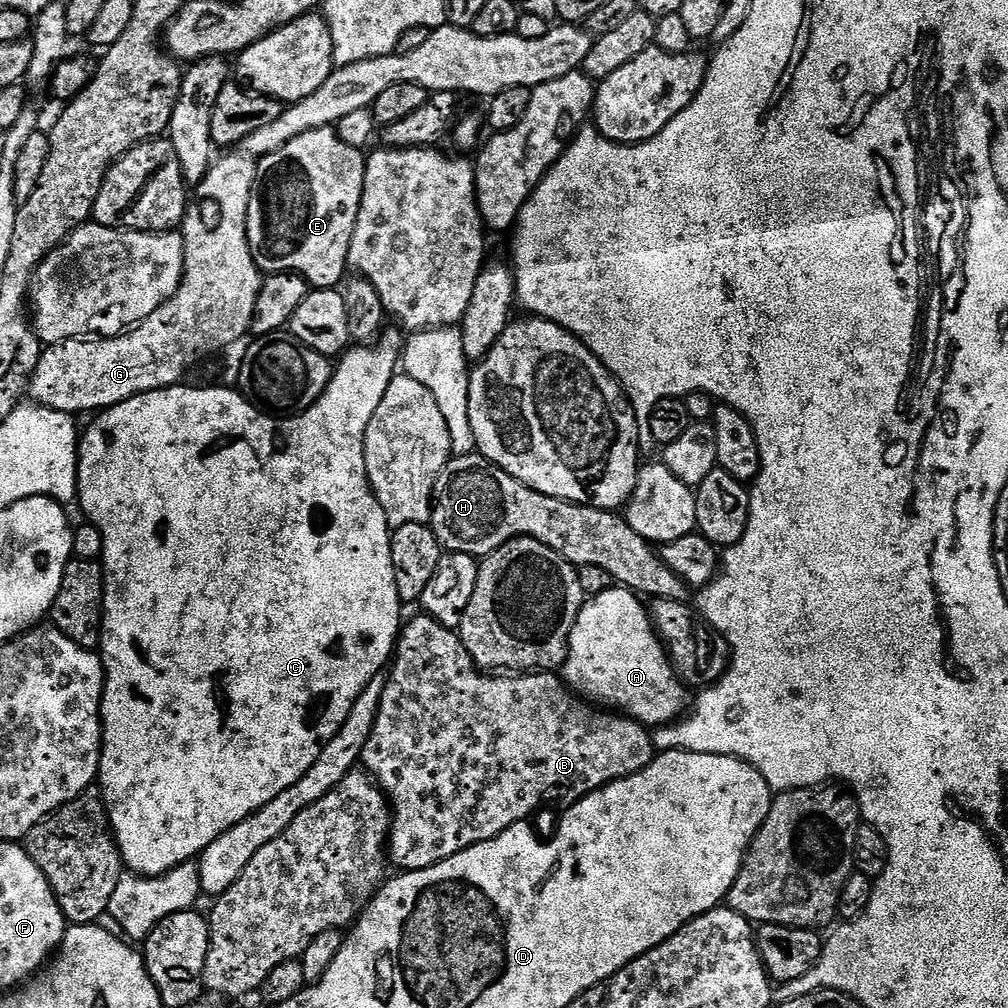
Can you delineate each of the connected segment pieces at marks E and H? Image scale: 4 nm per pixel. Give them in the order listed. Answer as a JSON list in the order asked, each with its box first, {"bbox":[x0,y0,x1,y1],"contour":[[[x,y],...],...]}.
[{"bbox":[248,126,365,289],"contour":[[[332,126],[298,134],[286,146],[259,157],[248,207],[248,245],[261,273],[297,272],[313,289],[336,288],[345,279],[344,272],[349,271],[348,251],[362,202],[365,163],[365,153],[342,142]]]},{"bbox":[432,450,690,601],"contour":[[[473,450],[453,455],[438,474],[432,495],[432,533],[438,538],[444,552],[461,552],[477,558],[489,556],[498,546],[519,536],[533,536],[538,542],[550,546],[562,558],[577,566],[602,566],[617,585],[630,588],[644,598],[652,600],[687,601],[690,589],[684,580],[662,562],[659,551],[628,525],[623,515],[606,508],[593,508],[583,504],[572,504],[569,500],[550,498],[533,488],[527,488],[518,478],[506,474],[494,462],[490,462]]]}]

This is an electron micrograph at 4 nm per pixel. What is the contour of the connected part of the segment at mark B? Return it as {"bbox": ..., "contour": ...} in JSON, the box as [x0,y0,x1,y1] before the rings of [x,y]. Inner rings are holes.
{"bbox":[360,614,654,872],"contour":[[[417,614],[409,624],[407,621],[407,623],[405,623],[400,629],[400,635],[396,642],[394,655],[390,661],[390,671],[387,673],[384,681],[382,698],[380,699],[380,705],[378,706],[378,718],[374,722],[374,730],[370,730],[370,738],[366,742],[366,746],[362,750],[360,758],[362,761],[363,771],[367,772],[369,777],[371,777],[375,783],[379,784],[382,791],[384,791],[384,795],[387,796],[388,803],[392,809],[392,829],[388,831],[386,837],[387,855],[390,857],[391,863],[393,860],[393,862],[397,864],[397,869],[406,872],[417,872],[418,870],[426,870],[430,866],[434,866],[443,860],[449,860],[454,854],[458,854],[462,850],[466,850],[478,842],[486,842],[490,838],[494,838],[498,834],[502,834],[510,826],[527,821],[529,819],[528,815],[530,815],[535,808],[542,807],[547,800],[557,800],[558,803],[564,804],[563,806],[571,806],[575,804],[577,800],[583,798],[583,796],[589,796],[590,793],[597,792],[599,788],[605,788],[607,784],[613,784],[615,780],[621,780],[627,776],[632,776],[638,770],[642,770],[646,766],[650,766],[653,755],[654,745],[652,742],[652,732],[649,731],[645,725],[641,724],[640,721],[633,720],[631,716],[617,714],[612,710],[601,710],[599,707],[593,706],[587,699],[581,698],[575,691],[573,691],[573,689],[569,688],[559,675],[553,674],[552,672],[537,671],[535,674],[485,674],[481,669],[476,667],[475,662],[470,658],[470,654],[466,650],[466,646],[460,640],[459,631],[442,626],[437,620],[432,620],[428,616]]]}

